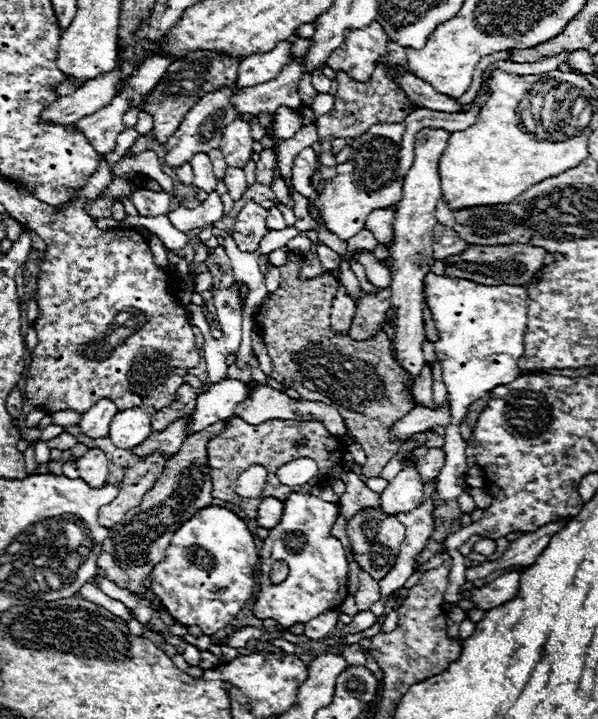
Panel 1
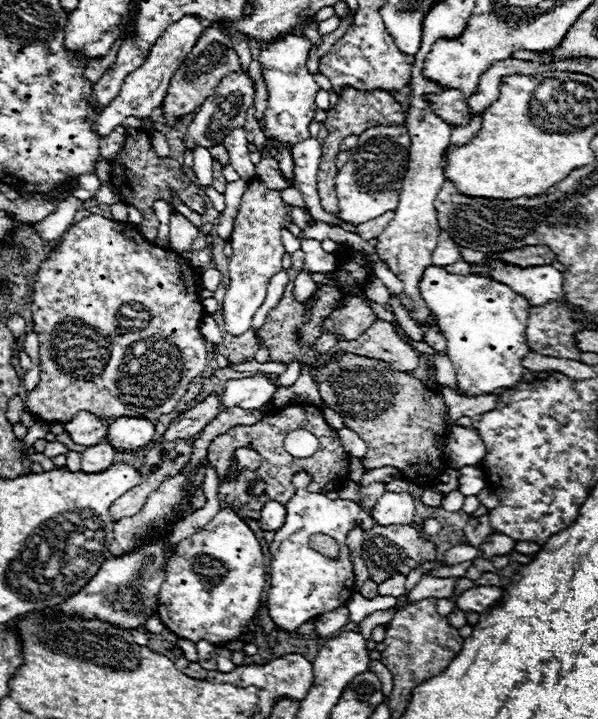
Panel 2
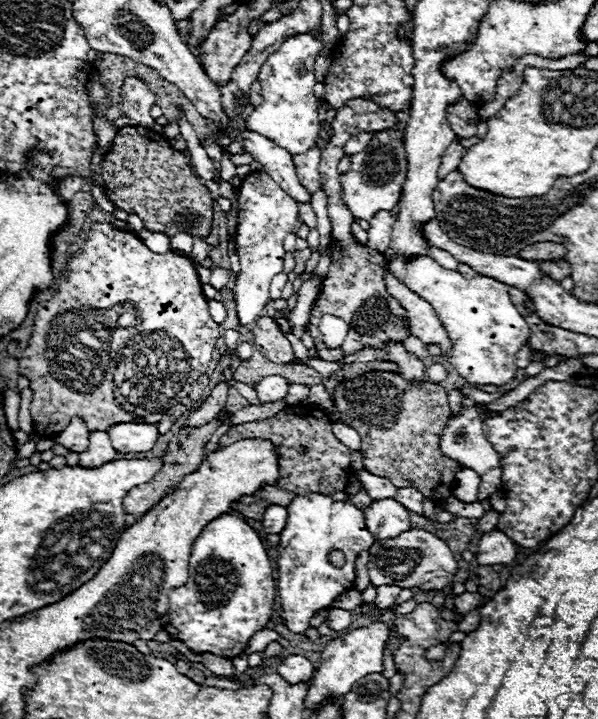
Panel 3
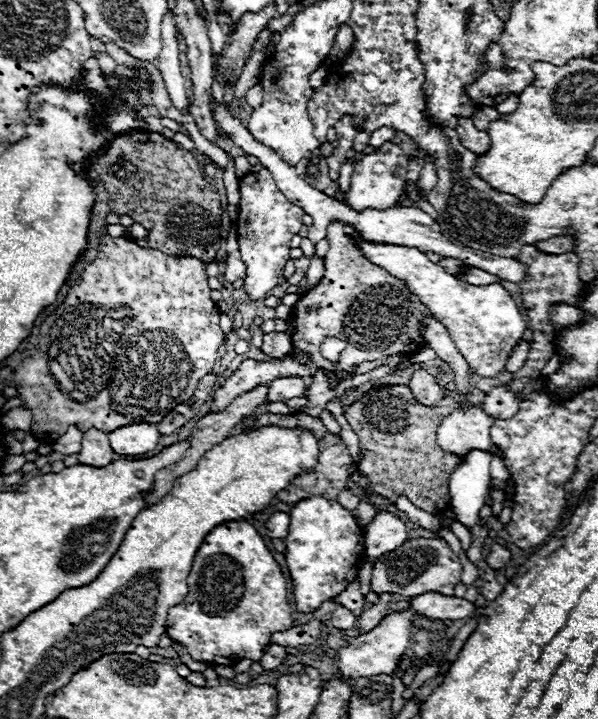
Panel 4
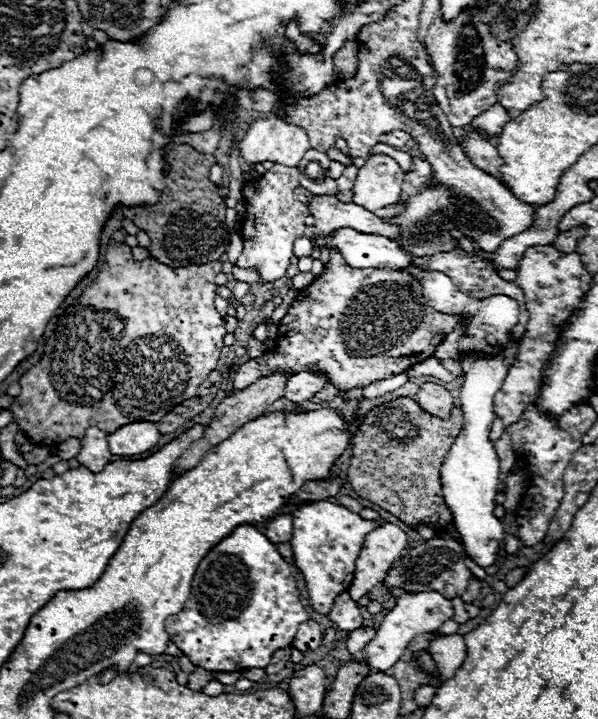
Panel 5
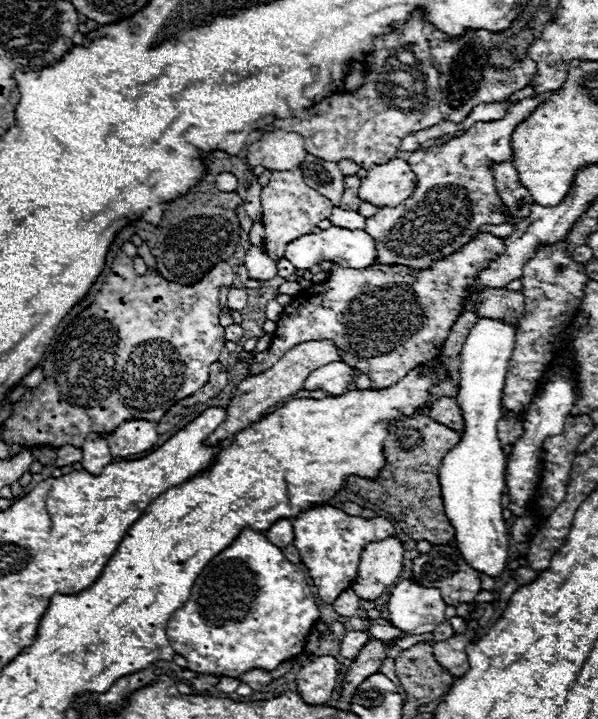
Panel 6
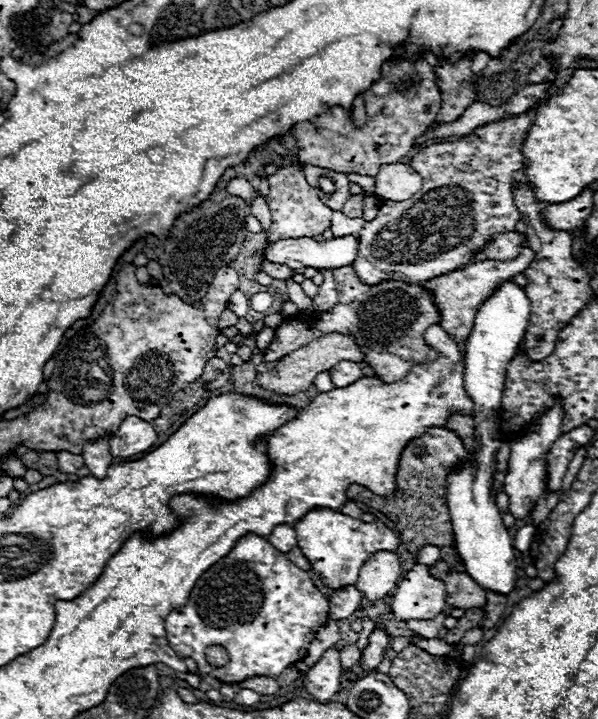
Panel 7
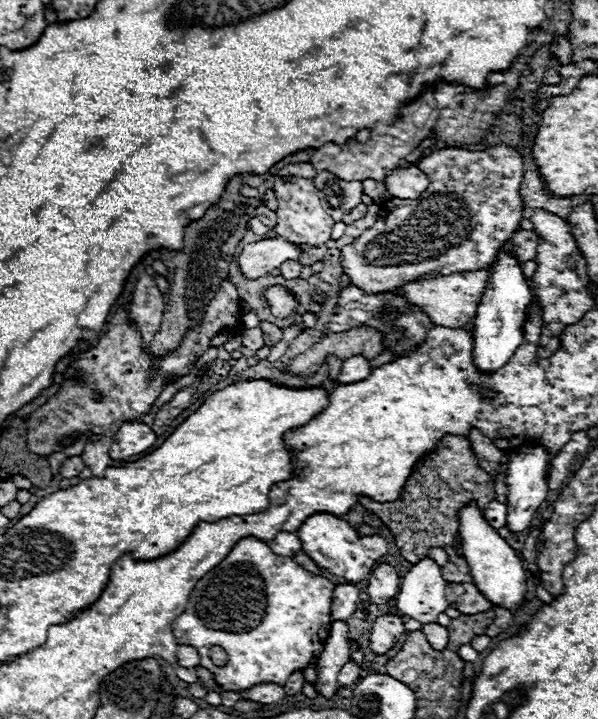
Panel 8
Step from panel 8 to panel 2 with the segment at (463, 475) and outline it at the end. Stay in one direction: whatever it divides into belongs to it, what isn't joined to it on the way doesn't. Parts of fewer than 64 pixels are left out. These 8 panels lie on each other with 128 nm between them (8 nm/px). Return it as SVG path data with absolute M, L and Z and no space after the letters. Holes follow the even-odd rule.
M346 354L336 358L334 362L322 366L316 370L314 380L318 382L318 390L322 400L336 412L340 412L346 428L354 430L366 444L366 456L362 458L362 464L366 470L372 468L398 468L398 474L404 474L408 466L444 466L444 436L448 428L446 420L446 404L444 398L436 392L426 388L426 384L412 374L398 372L388 362L370 360L356 354Z

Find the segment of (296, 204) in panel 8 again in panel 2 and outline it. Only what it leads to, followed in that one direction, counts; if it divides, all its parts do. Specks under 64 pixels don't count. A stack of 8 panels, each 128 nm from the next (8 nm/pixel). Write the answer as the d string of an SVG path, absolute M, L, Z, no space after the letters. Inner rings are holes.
M252 178L242 196L240 212L236 216L236 228L232 234L234 254L230 258L230 284L224 298L224 328L226 332L240 336L250 330L252 316L266 298L268 282L282 270L284 246L280 242L282 228L288 226L288 204L282 200L282 190L270 190L258 178Z

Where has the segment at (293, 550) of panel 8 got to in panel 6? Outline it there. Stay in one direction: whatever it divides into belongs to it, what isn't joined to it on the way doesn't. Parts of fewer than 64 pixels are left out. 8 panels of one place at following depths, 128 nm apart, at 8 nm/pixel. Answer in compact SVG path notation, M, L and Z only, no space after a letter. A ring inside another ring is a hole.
M282 518L276 524L272 524L272 528L268 528L264 534L278 548L286 548L294 542L294 528L292 528L292 522L288 518Z

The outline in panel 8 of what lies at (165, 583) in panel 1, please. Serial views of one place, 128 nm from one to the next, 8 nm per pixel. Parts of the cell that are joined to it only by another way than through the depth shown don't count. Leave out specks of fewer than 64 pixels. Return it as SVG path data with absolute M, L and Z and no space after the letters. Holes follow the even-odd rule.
M244 538L232 548L224 562L196 582L196 588L188 596L186 610L174 622L174 636L178 644L190 644L198 650L202 662L214 674L214 680L222 690L242 692L256 684L270 682L284 686L288 676L296 670L306 670L314 658L322 656L324 642L330 632L330 604L334 584L322 576L314 576L300 568L292 558L278 556L270 546L256 538ZM212 646L220 646L228 654L226 666L216 666L208 652Z

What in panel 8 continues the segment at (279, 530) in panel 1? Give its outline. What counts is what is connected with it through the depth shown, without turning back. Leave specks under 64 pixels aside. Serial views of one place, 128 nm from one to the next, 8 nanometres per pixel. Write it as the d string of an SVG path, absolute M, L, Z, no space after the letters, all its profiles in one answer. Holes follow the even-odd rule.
M316 514L308 520L304 520L304 524L300 526L300 530L296 532L300 536L302 542L302 550L324 570L328 570L330 574L342 576L350 582L362 582L364 576L370 572L370 568L374 566L374 562L384 556L388 552L388 544L384 538L380 536L366 536L366 538L358 538L358 532L342 518L330 516L330 514Z

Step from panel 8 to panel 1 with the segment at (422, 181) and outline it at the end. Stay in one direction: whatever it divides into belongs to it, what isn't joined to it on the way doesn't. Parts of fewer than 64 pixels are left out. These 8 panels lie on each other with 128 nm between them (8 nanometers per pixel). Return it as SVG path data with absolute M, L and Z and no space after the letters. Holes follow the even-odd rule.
M488 82L482 84L482 88L476 94L474 106L468 112L458 112L458 114L446 114L446 112L432 112L426 108L414 110L406 116L404 122L400 124L376 124L368 128L362 136L352 140L352 154L348 162L338 164L338 174L332 182L326 182L322 188L322 194L316 198L316 208L324 214L326 226L332 234L336 234L340 240L348 240L354 234L358 234L370 212L396 206L398 200L402 198L402 184L408 168L414 162L414 136L418 130L426 126L440 126L446 128L448 132L458 132L470 128L476 118L480 108L484 106L488 98L490 86Z

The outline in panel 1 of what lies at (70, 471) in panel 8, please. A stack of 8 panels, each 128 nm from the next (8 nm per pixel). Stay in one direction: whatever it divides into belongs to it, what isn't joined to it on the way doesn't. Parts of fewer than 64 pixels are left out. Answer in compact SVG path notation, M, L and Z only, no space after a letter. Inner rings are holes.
M98 400L88 412L82 414L82 420L78 422L80 432L88 438L106 438L110 430L110 420L116 412L118 410L110 400Z

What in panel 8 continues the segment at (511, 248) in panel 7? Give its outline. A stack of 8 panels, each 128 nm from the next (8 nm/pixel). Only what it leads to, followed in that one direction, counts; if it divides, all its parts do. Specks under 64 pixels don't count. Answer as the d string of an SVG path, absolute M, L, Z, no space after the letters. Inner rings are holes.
M520 230L520 232L514 232L514 238L512 238L512 248L514 248L514 254L520 262L526 262L534 260L536 256L536 248L540 244L540 236L536 232L530 232L530 230Z

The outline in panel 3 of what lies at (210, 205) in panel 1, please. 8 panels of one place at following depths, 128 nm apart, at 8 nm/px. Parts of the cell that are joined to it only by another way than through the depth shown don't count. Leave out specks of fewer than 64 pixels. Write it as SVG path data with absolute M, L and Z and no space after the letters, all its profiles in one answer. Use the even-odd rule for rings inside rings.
M176 234L170 242L170 248L176 250L176 252L184 252L184 254L190 254L192 250L192 236L190 234Z

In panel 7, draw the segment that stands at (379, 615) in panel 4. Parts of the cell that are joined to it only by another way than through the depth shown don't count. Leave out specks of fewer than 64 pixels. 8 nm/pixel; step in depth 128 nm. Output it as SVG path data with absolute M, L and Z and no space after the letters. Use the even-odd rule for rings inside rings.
M348 646L340 652L340 660L342 660L342 668L352 668L356 662L360 662L362 652L356 646Z

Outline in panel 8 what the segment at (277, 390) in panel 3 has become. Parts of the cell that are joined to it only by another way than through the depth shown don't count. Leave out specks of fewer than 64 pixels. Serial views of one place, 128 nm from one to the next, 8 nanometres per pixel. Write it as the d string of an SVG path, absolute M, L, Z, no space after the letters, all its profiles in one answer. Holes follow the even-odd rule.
M352 356L352 358L346 358L346 360L344 360L342 370L340 370L340 374L338 374L338 382L342 382L342 384L360 382L360 380L368 378L370 372L372 372L370 360L362 358L362 356Z

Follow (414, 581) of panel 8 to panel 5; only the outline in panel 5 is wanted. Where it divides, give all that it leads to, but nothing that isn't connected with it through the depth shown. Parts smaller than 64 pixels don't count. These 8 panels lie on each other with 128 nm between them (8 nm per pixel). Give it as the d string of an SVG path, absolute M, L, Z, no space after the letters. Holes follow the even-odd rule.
M404 592L396 598L396 606L384 616L374 640L364 648L364 658L372 670L384 672L404 654L408 642L424 632L434 632L442 622L452 618L452 604L440 592Z

